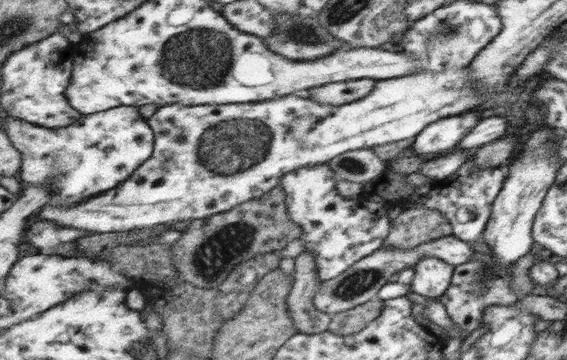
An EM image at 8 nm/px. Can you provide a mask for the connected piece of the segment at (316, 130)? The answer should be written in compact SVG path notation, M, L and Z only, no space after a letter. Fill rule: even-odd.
M466 66L439 73L419 71L406 76L375 80L372 90L365 97L343 105L319 103L298 93L268 99L265 103L229 103L227 107L167 105L159 108L149 119L155 132L154 153L127 181L114 187L113 191L106 191L107 195L98 195L83 203L46 205L39 211L39 216L57 224L65 223L69 227L89 229L93 233L119 233L205 219L270 193L282 183L282 178L287 173L302 167L321 166L346 151L387 145L401 139L414 139L437 120L475 108L483 97L474 93L468 81L469 74Z

